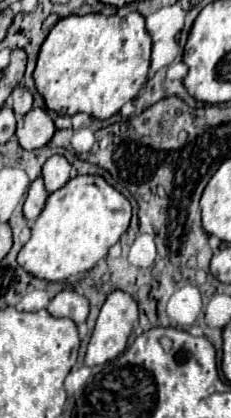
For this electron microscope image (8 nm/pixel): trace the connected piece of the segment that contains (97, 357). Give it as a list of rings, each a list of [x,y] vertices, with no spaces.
[[[121,289],[113,291],[97,317],[97,325],[85,353],[85,365],[93,367],[115,359],[127,347],[137,317],[137,301]]]

